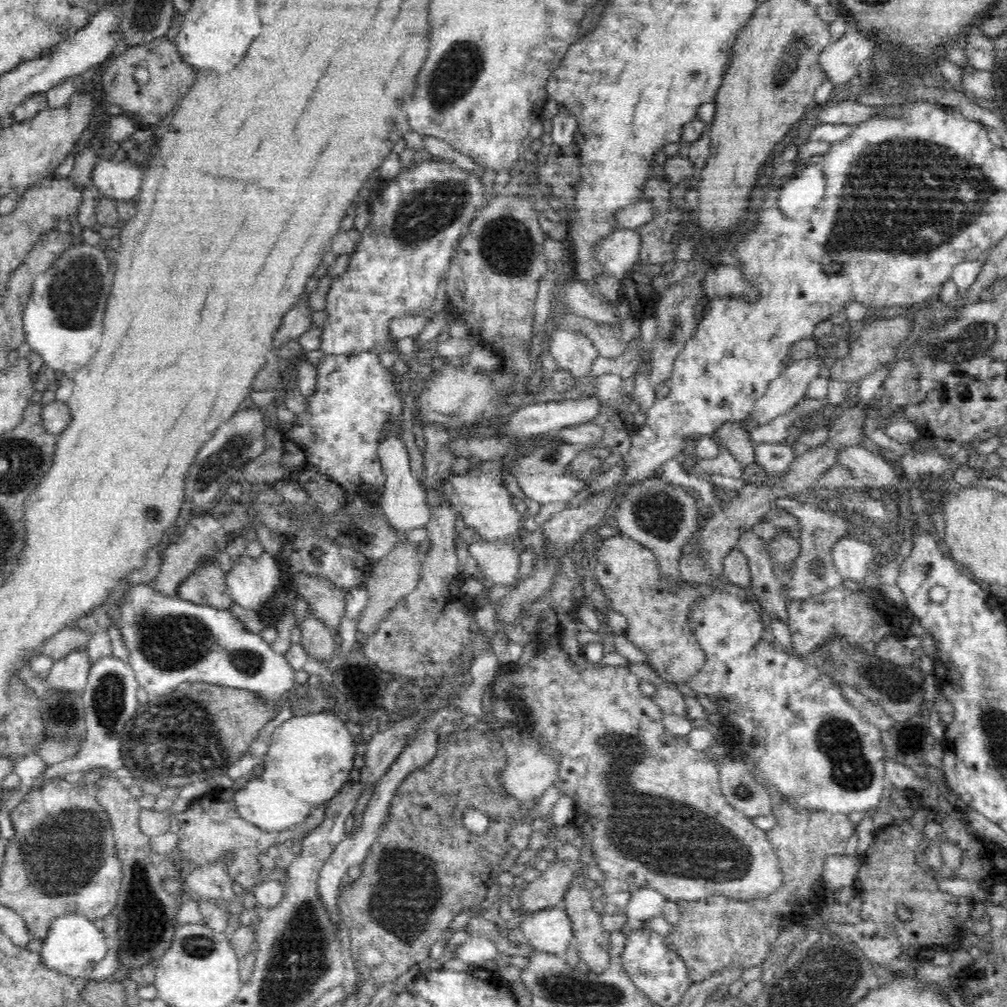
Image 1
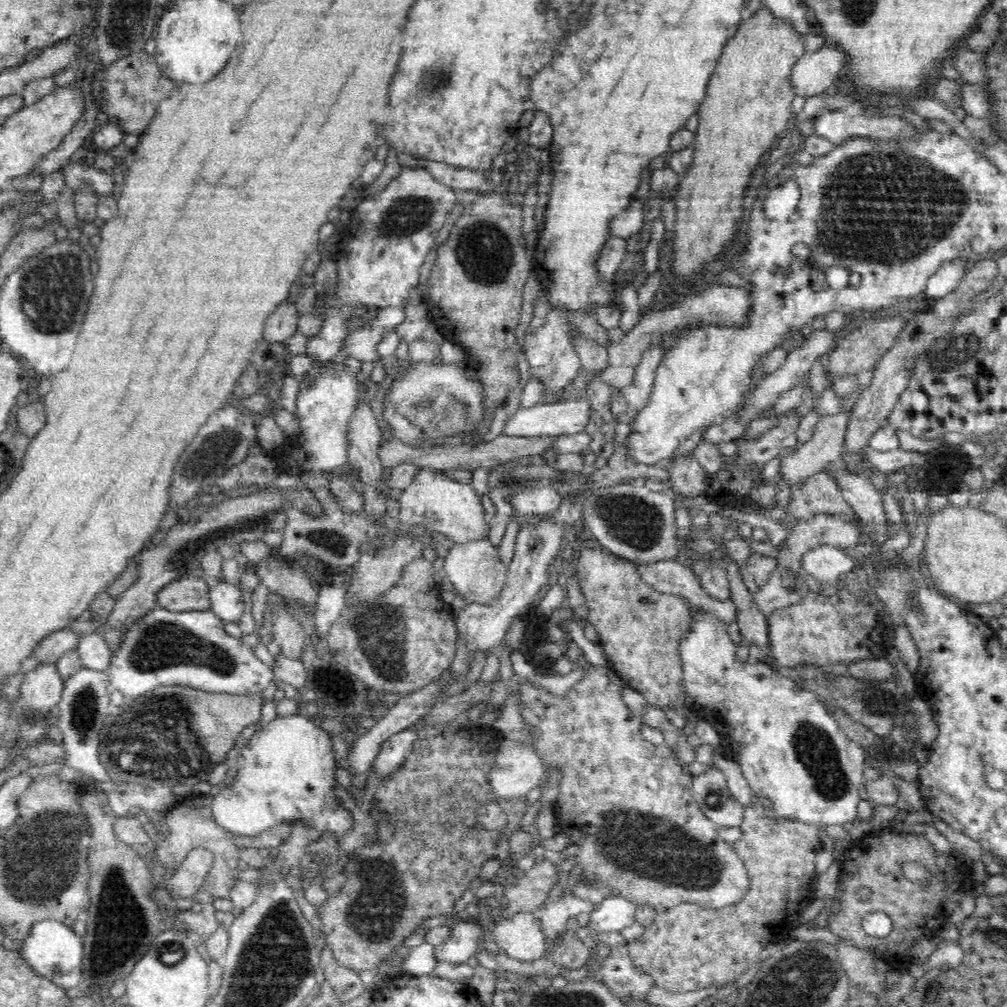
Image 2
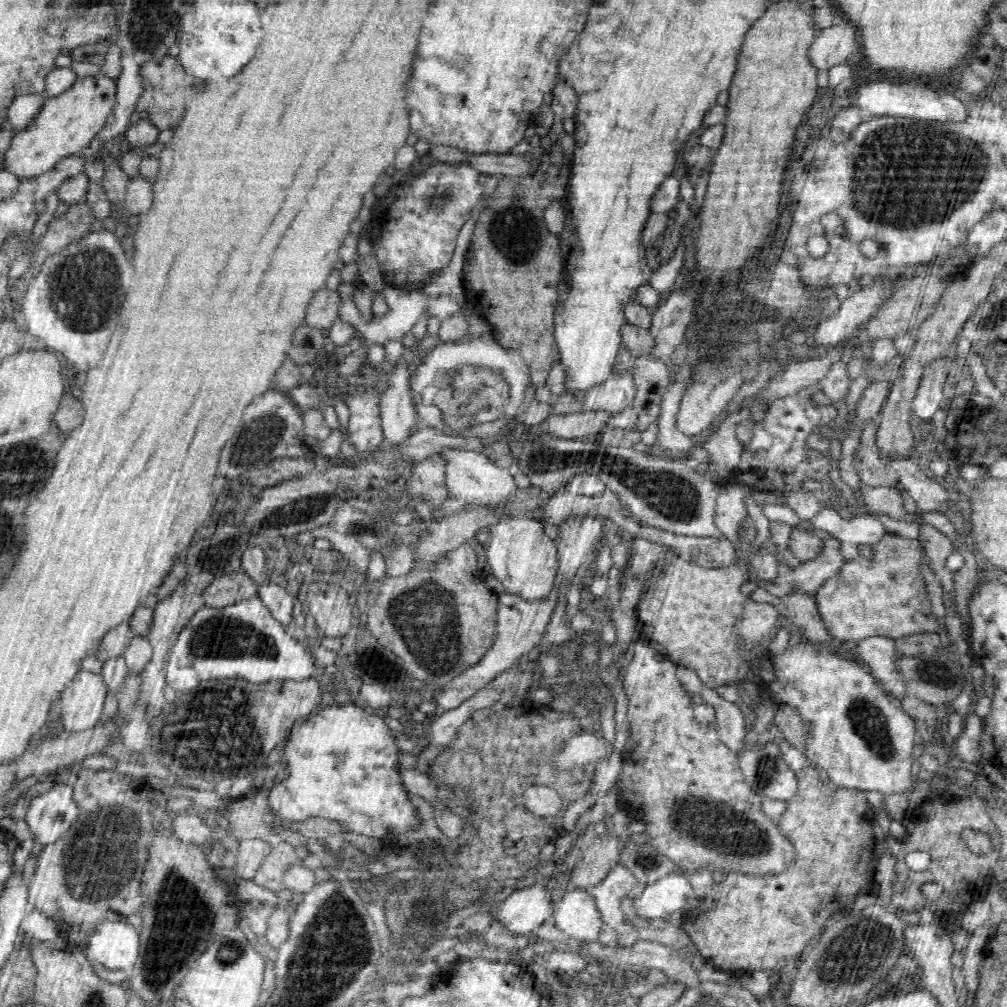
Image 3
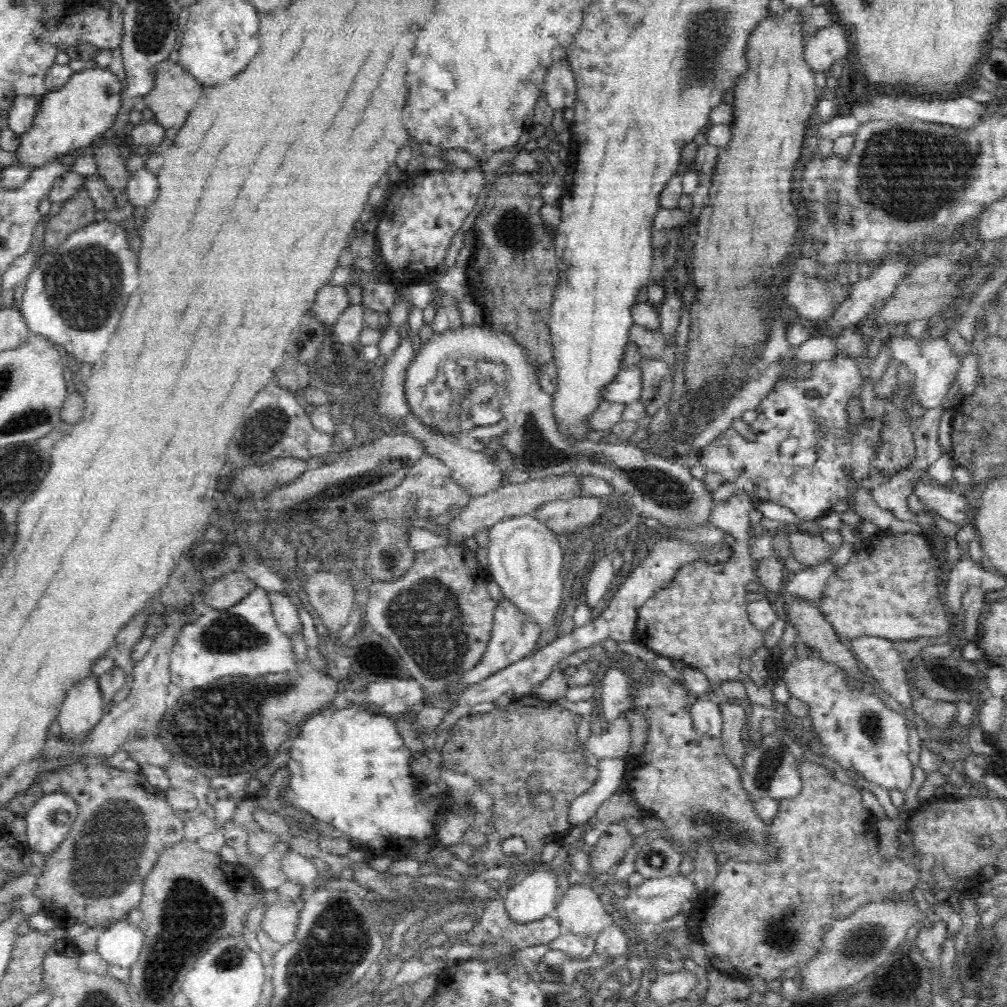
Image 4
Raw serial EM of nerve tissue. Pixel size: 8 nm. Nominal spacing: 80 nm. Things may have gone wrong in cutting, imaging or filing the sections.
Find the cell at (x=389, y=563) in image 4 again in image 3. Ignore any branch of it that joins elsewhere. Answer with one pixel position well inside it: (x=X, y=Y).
(x=430, y=482)

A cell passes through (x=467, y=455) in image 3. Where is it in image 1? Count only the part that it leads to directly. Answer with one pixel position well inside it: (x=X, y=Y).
(x=484, y=502)

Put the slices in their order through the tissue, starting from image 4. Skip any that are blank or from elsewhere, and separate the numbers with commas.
4, 3, 2, 1

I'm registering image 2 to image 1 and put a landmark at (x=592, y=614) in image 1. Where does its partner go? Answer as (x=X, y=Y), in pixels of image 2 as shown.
(x=567, y=625)

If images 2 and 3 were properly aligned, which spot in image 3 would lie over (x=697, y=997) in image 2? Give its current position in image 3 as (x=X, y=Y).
(x=755, y=973)

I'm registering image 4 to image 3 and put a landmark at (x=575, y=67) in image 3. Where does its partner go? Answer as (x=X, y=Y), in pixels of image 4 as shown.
(x=575, y=67)

